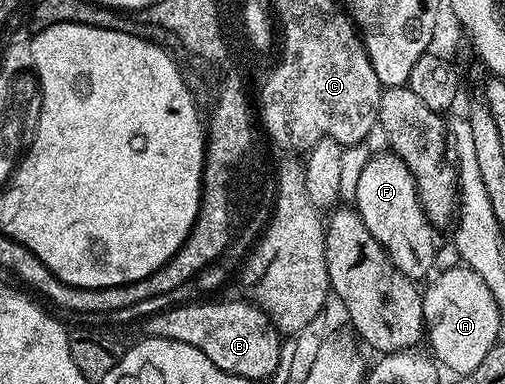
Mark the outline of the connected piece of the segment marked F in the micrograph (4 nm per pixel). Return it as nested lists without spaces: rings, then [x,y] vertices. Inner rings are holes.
[[[385,151],[379,157],[378,154],[371,156],[357,182],[352,205],[357,209],[360,219],[364,219],[364,227],[372,231],[376,243],[384,247],[384,251],[392,259],[394,266],[408,280],[422,283],[431,276],[434,269],[436,229],[422,210],[414,177],[397,154]]]

